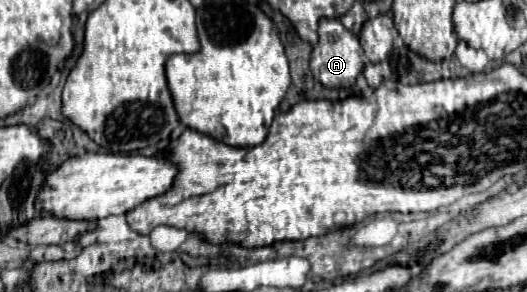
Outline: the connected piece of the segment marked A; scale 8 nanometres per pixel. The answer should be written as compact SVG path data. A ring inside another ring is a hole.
M323 18L323 20L319 20L319 42L313 46L311 72L315 74L317 80L323 82L323 86L337 88L337 86L353 84L357 74L363 70L363 62L361 62L359 54L361 54L361 46L359 46L357 38L353 34L349 34L347 28L343 28L343 24L337 18ZM331 36L335 38L333 44L327 42Z

